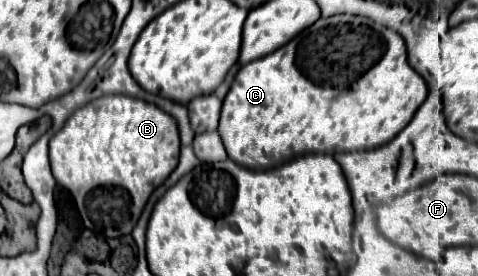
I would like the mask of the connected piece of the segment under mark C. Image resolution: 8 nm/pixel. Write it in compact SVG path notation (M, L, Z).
M364 16L320 18L276 52L244 64L222 106L220 136L228 158L252 170L280 166L304 152L370 150L390 142L426 100L426 80L408 64L404 38Z

